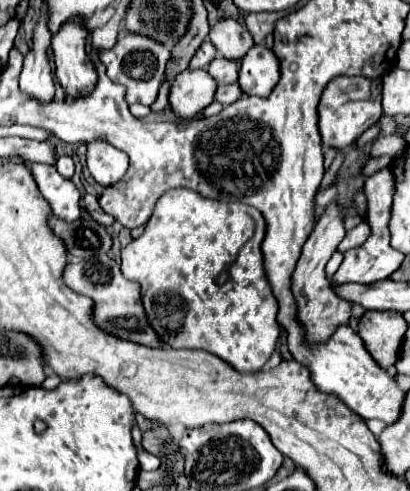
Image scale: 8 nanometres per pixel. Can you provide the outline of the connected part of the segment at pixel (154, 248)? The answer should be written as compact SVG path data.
M189 188L165 192L145 224L145 232L121 250L121 272L141 286L143 308L155 334L169 348L207 350L239 372L263 370L277 348L279 324L275 320L277 302L263 270L261 240L265 220L261 212L237 202L217 202L199 196Z

